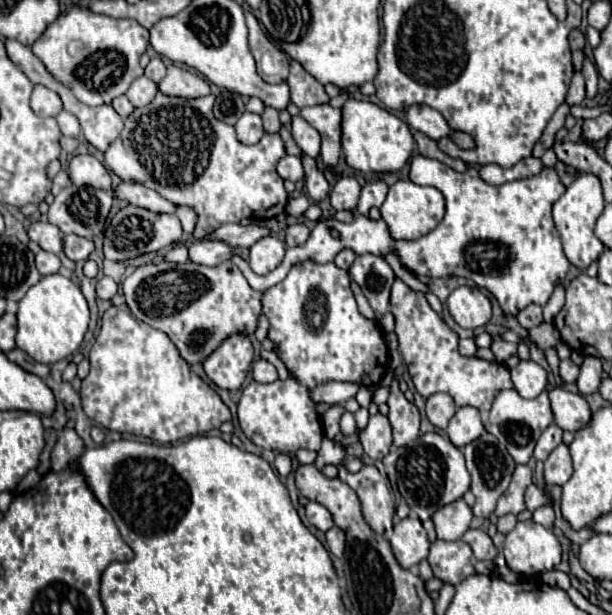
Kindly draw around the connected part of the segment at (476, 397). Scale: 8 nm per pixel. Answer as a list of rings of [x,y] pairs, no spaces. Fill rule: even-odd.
[[[400,279],[394,281],[390,297],[392,313],[396,317],[396,335],[400,341],[400,355],[408,365],[414,387],[420,395],[430,397],[434,393],[452,395],[456,407],[476,407],[488,411],[492,399],[502,389],[512,389],[508,367],[498,361],[484,361],[478,357],[464,357],[458,353],[458,335],[444,323],[444,319],[432,311],[424,293],[412,291]]]

